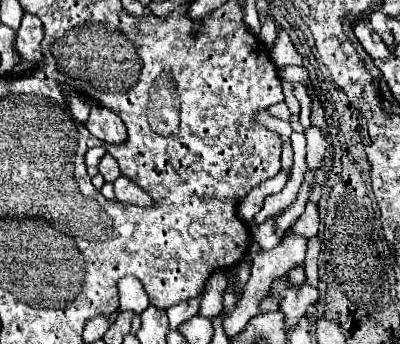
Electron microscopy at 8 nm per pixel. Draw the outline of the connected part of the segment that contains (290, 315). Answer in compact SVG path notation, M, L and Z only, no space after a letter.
M289 285L281 289L279 297L281 297L279 311L285 315L285 325L293 327L305 315L307 307L317 301L319 293L315 287L309 287L309 285L303 285L303 287Z

